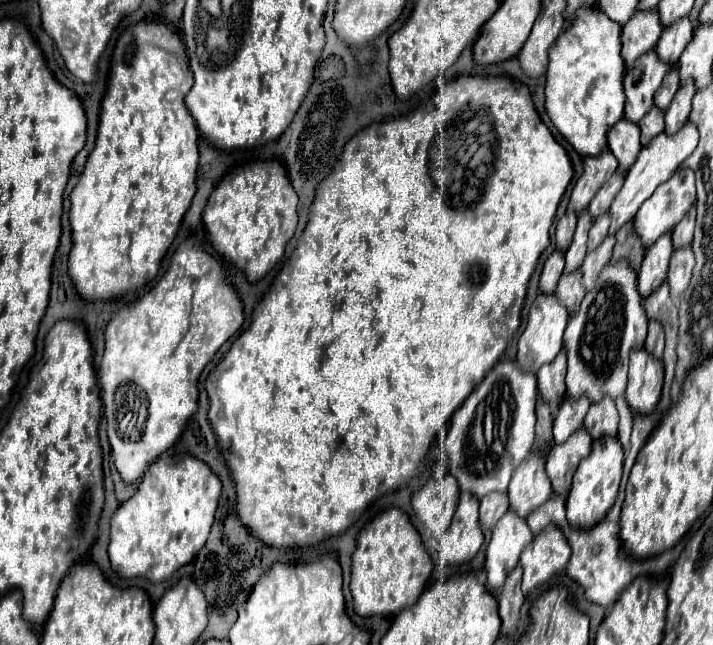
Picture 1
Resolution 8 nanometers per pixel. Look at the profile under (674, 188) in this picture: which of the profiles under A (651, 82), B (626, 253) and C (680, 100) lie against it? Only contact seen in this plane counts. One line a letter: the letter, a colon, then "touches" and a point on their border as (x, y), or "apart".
A: apart
B: touches (638, 235)
C: apart

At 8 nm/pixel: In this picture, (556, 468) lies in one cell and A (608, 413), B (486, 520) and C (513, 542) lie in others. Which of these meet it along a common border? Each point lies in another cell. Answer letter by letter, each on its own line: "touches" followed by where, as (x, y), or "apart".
A: touches (587, 432)
B: apart
C: apart

